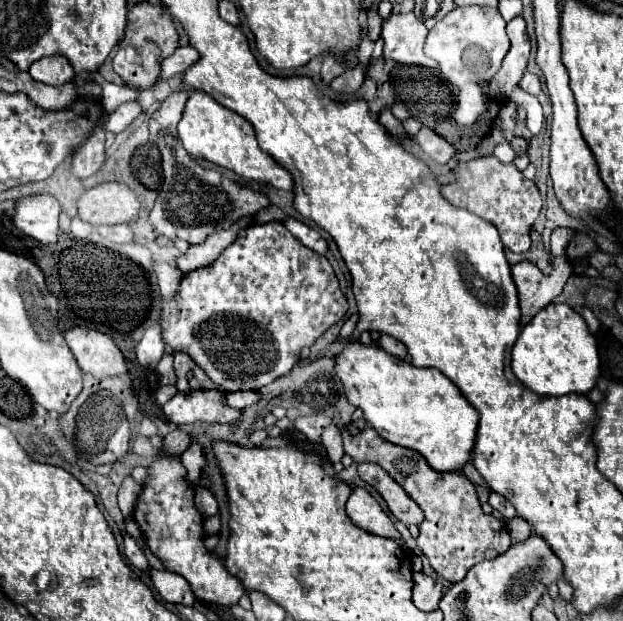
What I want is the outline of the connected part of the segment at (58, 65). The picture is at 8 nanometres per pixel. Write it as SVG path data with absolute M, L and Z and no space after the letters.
M51 55L35 61L29 67L29 75L35 77L35 81L41 81L47 85L63 85L75 77L71 63L67 63L67 59L59 55Z

